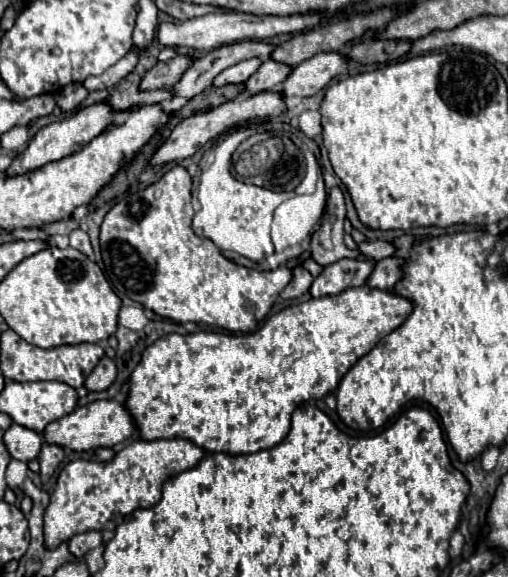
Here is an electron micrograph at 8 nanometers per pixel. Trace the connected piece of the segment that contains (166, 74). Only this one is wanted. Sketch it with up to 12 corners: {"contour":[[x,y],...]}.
{"contour":[[178,54],[142,78],[142,90],[172,88],[194,58]]}

